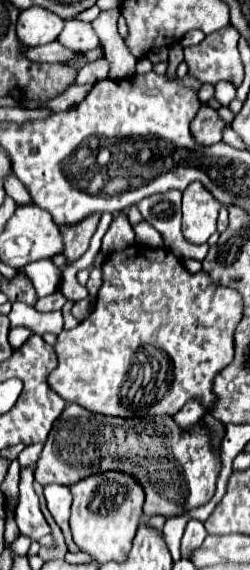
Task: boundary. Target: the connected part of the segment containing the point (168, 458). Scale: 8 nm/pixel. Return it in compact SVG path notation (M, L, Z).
M68 404L48 434L34 480L42 486L52 482L70 486L100 470L130 472L144 486L144 514L148 518L154 514L172 518L210 502L214 480L220 472L220 458L212 454L208 436L198 426L182 434L172 418L108 418Z

